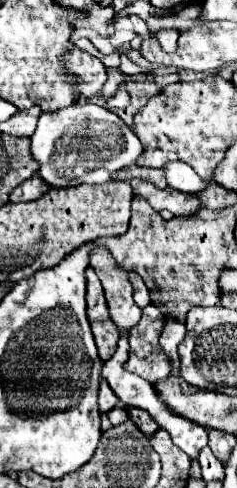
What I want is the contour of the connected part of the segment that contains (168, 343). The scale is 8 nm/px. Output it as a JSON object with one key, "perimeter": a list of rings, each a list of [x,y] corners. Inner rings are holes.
{"perimeter":[[[167,323],[163,327],[163,333],[159,337],[161,349],[171,357],[171,375],[179,375],[179,355],[177,355],[177,345],[185,337],[185,325],[181,323]]]}

